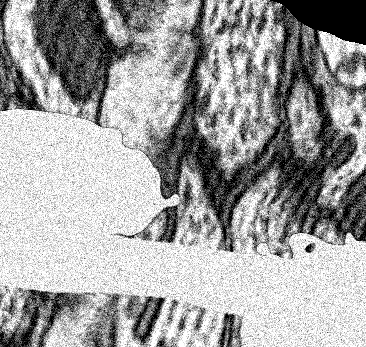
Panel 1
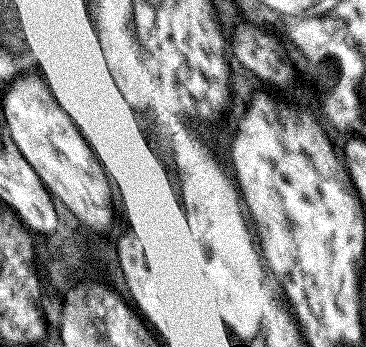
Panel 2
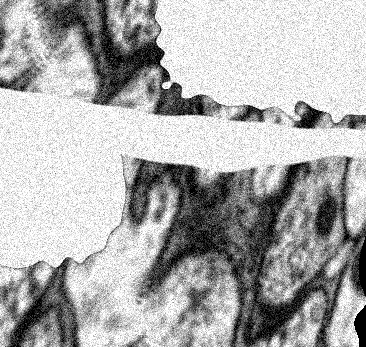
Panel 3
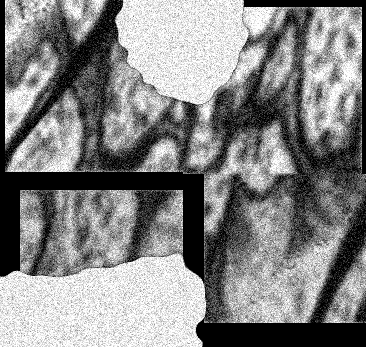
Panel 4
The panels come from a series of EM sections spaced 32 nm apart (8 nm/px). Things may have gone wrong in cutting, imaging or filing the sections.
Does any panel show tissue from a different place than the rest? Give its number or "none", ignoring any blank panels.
none

